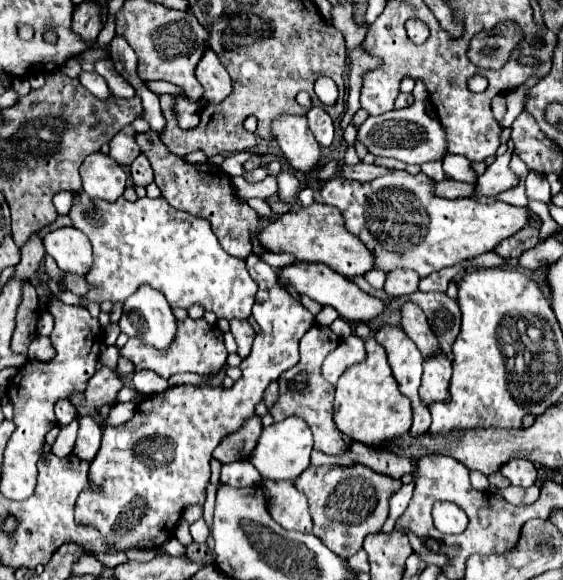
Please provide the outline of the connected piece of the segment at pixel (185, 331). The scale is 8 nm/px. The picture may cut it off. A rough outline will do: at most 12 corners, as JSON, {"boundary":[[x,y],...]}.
{"boundary":[[204,318],[178,322],[168,352],[128,340],[136,370],[216,374],[228,358],[224,334]]}

